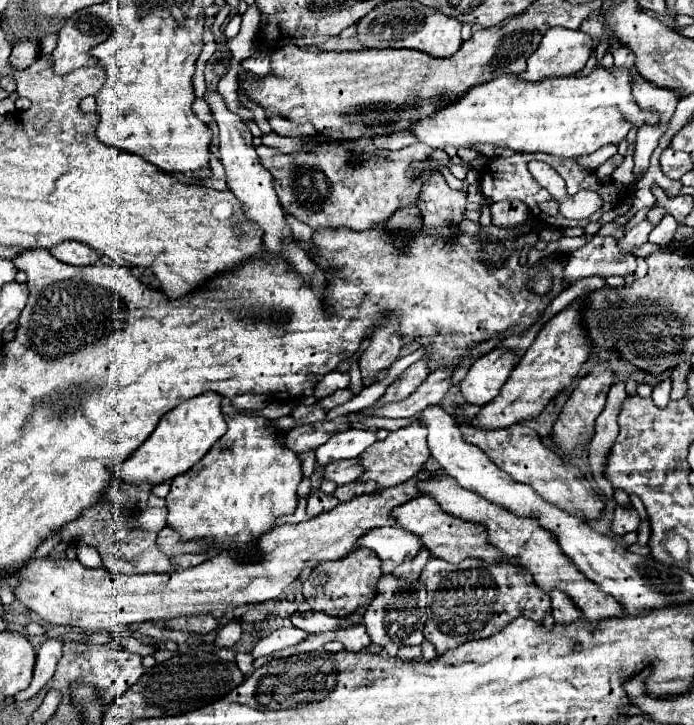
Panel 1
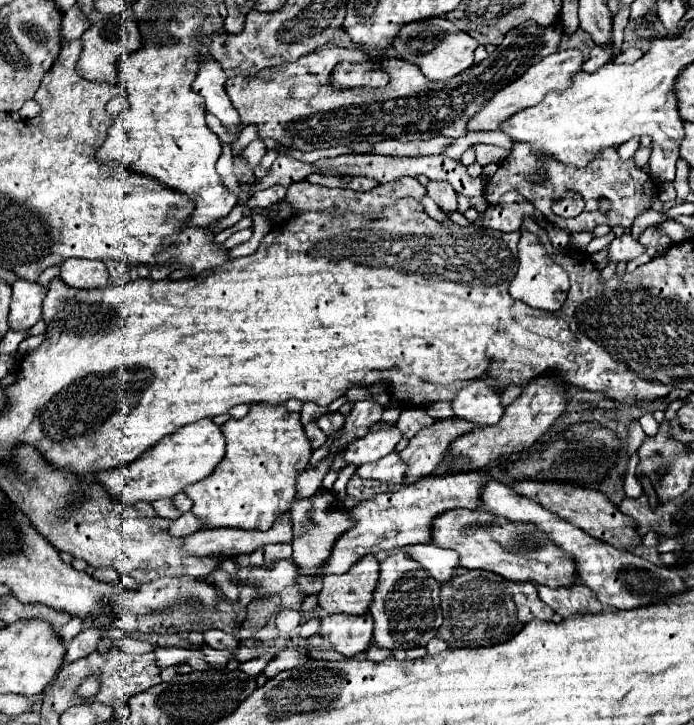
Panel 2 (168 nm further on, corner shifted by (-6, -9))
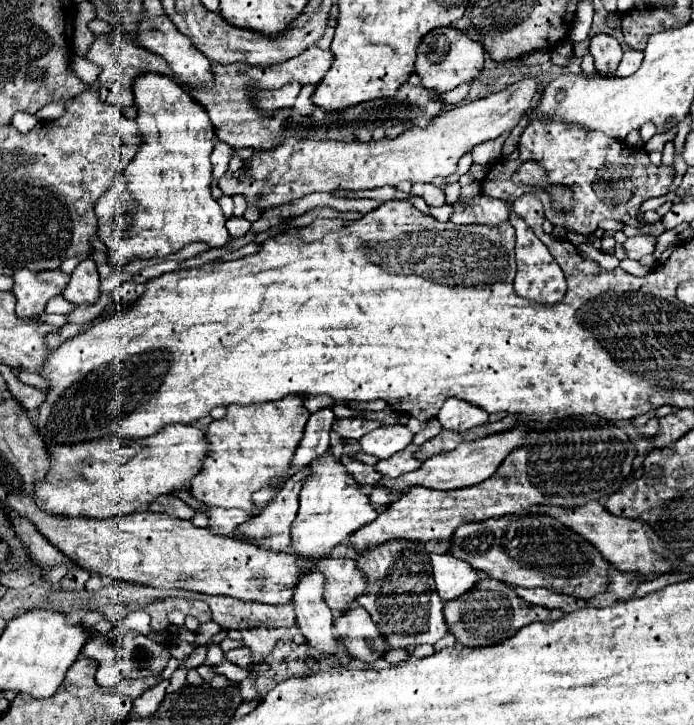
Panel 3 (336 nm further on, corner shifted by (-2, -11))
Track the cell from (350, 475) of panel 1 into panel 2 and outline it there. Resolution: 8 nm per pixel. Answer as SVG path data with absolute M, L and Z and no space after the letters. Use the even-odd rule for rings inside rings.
M389 453L387 457L367 463L357 467L355 475L361 479L377 479L377 481L391 481L391 483L401 483L403 473L407 471L407 465L397 457L397 453Z

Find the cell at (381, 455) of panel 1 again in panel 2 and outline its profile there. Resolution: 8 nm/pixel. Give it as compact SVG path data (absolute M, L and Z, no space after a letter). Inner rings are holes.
M459 417L441 419L435 421L431 427L421 429L399 453L399 457L409 465L403 485L411 485L419 477L431 475L439 467L443 453L447 453L449 443L471 429L475 429L475 423L469 423Z

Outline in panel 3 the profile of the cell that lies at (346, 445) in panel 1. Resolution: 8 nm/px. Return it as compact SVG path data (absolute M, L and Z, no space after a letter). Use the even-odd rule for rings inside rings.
M383 425L375 431L371 431L369 435L365 435L359 441L361 451L377 455L381 459L389 459L395 453L403 451L411 441L413 441L415 433L409 431L409 427L405 425Z

